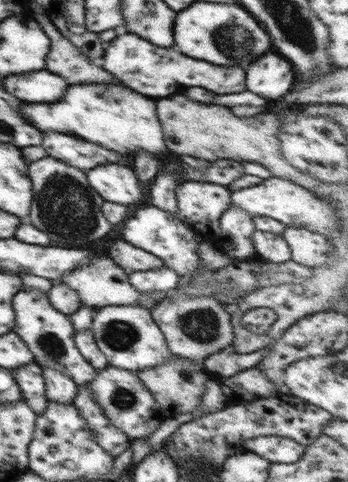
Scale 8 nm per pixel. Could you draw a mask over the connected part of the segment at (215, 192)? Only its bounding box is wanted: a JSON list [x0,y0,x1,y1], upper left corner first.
[175,181,231,233]

